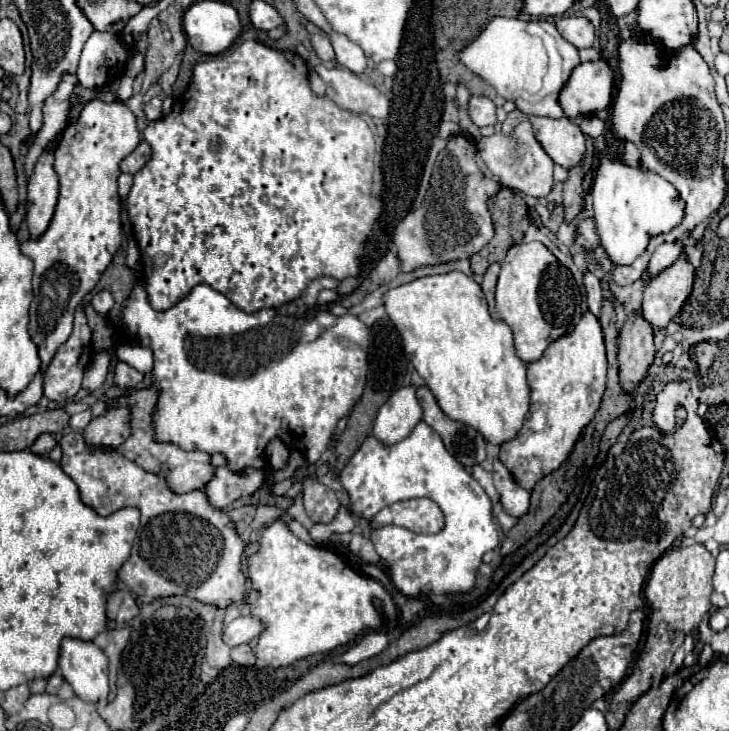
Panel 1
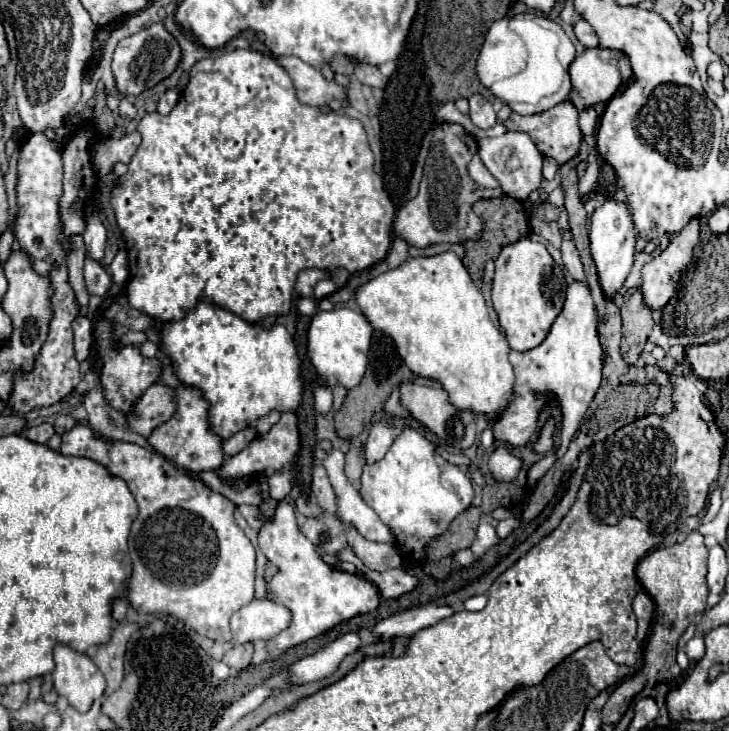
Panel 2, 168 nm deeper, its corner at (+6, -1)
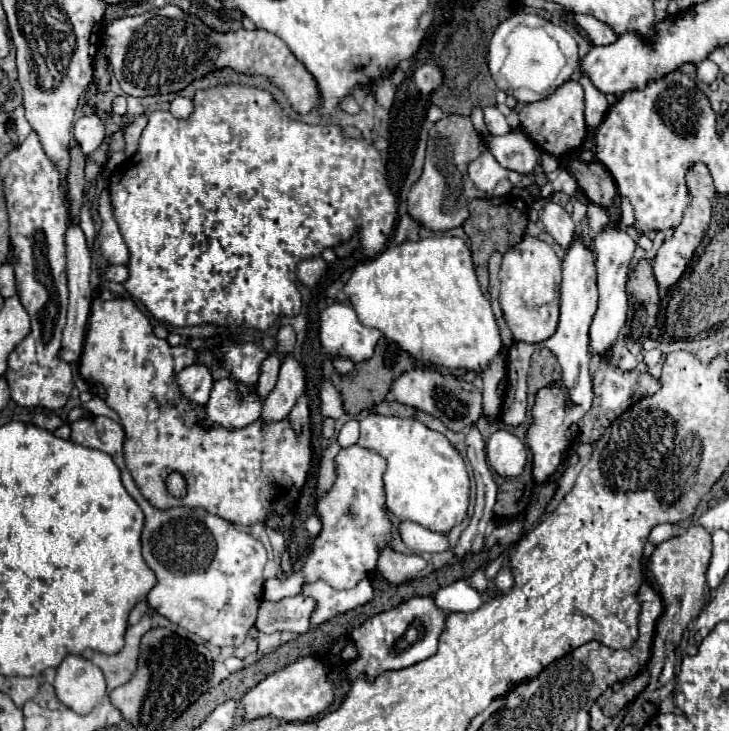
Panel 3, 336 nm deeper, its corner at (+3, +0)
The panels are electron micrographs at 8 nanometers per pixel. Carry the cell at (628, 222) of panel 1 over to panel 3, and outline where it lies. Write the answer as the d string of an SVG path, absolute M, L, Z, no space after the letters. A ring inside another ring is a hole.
M607 224L593 240L593 252L595 252L595 266L597 266L599 308L593 318L589 338L591 338L593 354L607 354L611 350L611 346L615 344L621 326L625 324L625 316L627 316L627 308L629 308L625 284L629 280L631 260L633 260L633 252L635 252L635 240L617 224Z

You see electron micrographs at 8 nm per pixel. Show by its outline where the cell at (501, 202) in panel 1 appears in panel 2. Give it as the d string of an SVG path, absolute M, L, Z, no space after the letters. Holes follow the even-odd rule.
M502 195L502 197L496 197L496 199L482 199L482 201L476 201L472 205L472 209L476 211L476 215L482 219L482 235L480 239L476 241L466 241L464 243L464 249L466 249L466 255L464 255L464 265L470 273L470 277L474 281L480 281L482 279L482 273L484 273L484 265L486 261L490 259L496 259L500 249L508 243L514 243L518 239L524 239L528 237L528 221L524 217L524 209L520 205L518 199L512 199L508 195Z

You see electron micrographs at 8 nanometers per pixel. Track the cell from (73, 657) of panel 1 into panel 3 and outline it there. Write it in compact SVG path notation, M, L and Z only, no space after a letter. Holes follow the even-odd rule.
M69 654L57 668L55 692L77 714L89 714L105 696L103 672L83 656Z

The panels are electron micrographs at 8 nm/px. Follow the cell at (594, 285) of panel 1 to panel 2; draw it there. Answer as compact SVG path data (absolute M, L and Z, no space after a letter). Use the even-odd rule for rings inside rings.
M564 229L564 231L562 231L562 245L560 245L560 251L562 251L564 267L570 271L570 275L572 275L574 279L578 279L578 281L584 281L586 275L584 275L584 269L582 269L582 263L580 263L578 249L574 247L570 229Z

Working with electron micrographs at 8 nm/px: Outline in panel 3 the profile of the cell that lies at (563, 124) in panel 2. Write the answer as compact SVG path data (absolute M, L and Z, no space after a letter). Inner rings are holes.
M569 80L555 92L555 96L549 96L547 100L539 100L539 104L525 104L519 108L519 120L523 130L535 144L553 156L561 156L569 148L577 148L583 142L585 136L585 118L583 118L583 88L579 82Z

